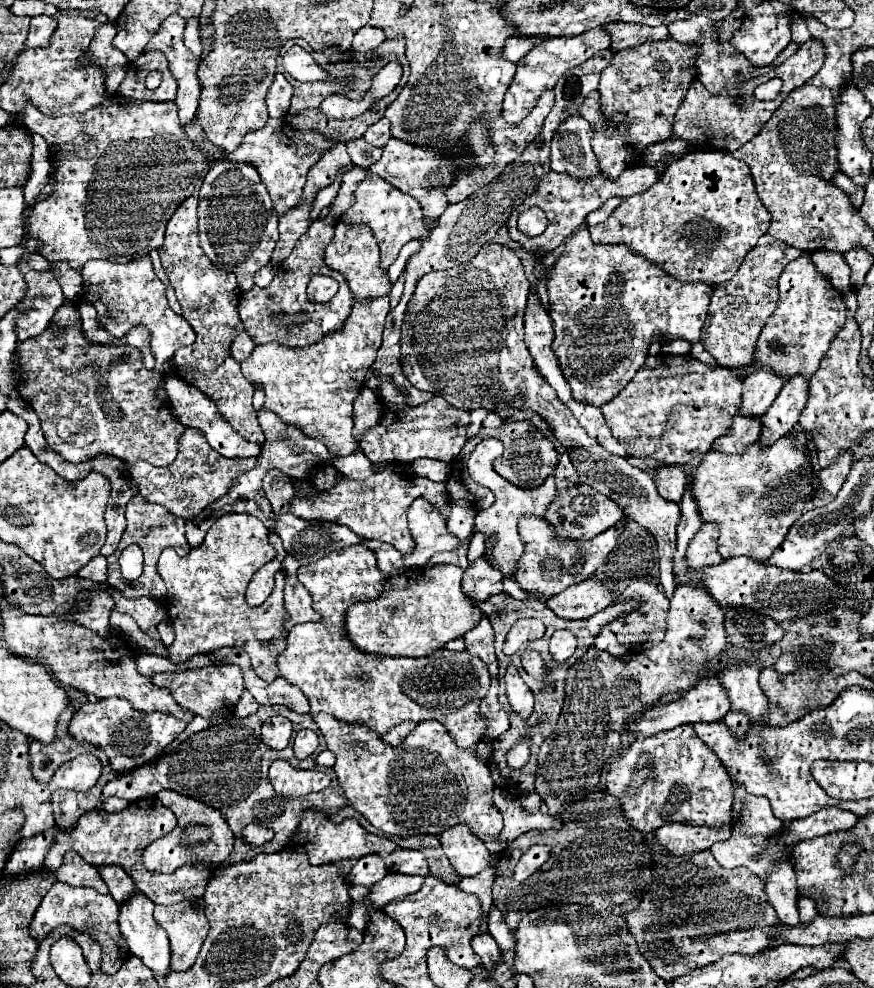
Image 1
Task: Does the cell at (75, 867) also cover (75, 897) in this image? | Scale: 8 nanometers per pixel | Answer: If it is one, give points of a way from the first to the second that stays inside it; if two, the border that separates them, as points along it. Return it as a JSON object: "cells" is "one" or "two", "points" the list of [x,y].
{"cells":"two","points":[[57,881],[62,881],[66,884],[70,884],[70,886],[75,887],[94,888],[94,890],[97,890],[100,894],[109,893]]}

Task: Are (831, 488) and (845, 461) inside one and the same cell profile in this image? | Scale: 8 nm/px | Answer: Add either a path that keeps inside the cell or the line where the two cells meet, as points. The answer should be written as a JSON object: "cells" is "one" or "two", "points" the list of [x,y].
{"cells":"one","points":[[834,475]]}

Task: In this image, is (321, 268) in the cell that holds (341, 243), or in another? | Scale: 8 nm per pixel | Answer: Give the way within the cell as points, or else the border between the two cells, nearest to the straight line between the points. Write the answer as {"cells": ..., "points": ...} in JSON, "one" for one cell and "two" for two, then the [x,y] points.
{"cells":"two","points":[[335,225],[333,238],[326,246],[326,250],[324,250],[324,262],[328,268],[342,274],[348,281],[349,286]]}

